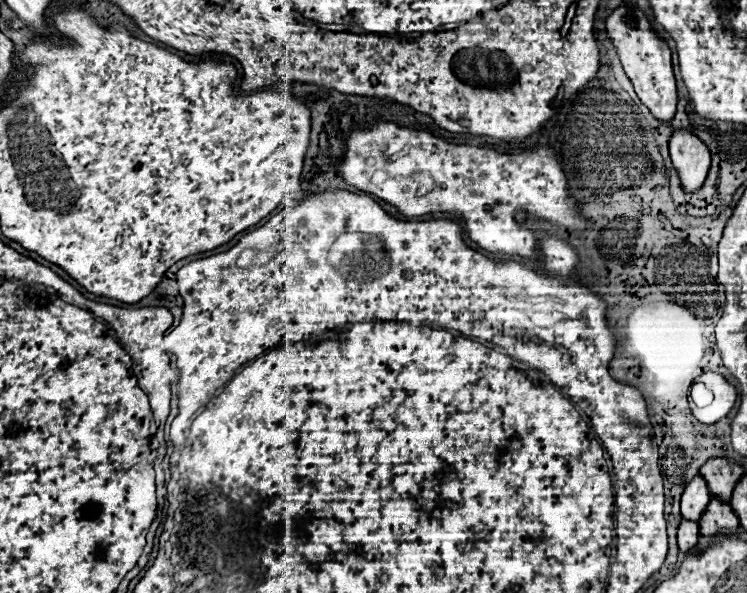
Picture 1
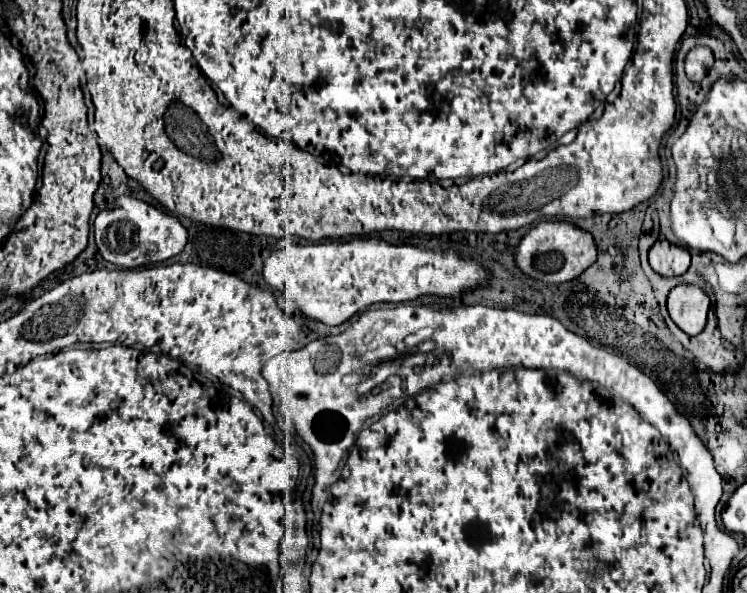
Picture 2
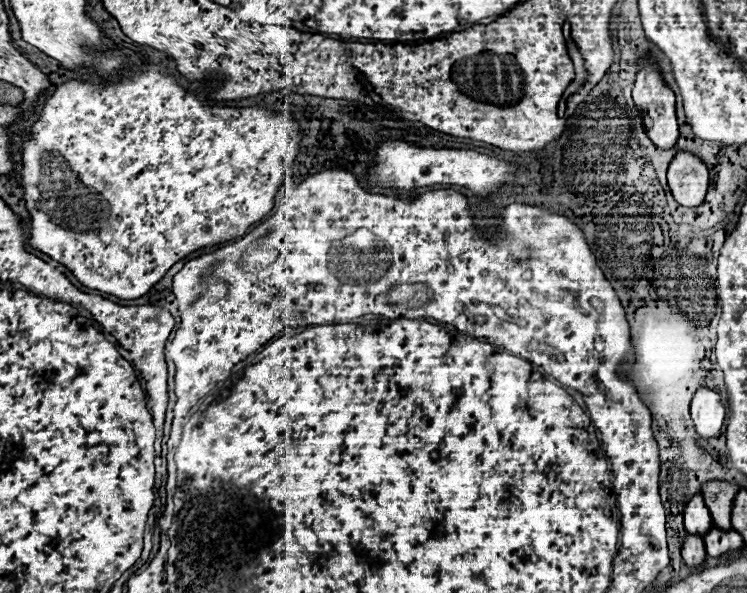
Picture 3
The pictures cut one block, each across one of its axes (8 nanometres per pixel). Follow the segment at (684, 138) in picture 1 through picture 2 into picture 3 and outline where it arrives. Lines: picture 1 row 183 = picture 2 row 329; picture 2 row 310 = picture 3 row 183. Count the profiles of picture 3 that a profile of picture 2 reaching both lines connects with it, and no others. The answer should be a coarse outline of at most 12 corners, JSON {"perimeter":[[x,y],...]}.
{"perimeter":[[676,152],[668,186],[680,204],[700,206],[708,190],[706,164]]}

